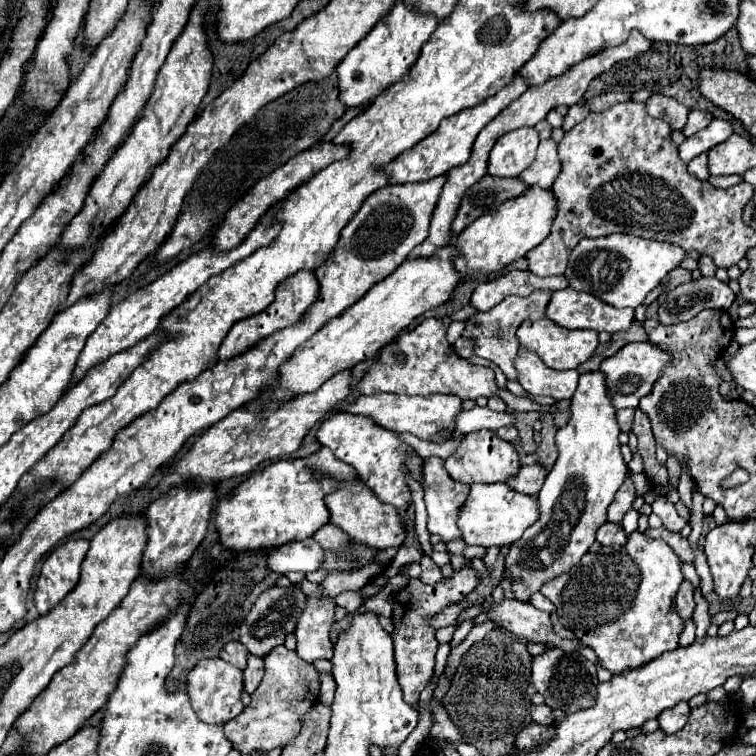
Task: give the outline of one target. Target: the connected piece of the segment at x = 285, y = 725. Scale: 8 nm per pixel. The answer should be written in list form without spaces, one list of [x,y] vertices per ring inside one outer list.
[[[277,646],[265,656],[265,676],[251,698],[251,704],[245,706],[237,718],[225,724],[225,736],[241,754],[285,748],[299,736],[303,716],[319,698],[319,672],[313,664],[303,662],[295,652],[285,646]]]

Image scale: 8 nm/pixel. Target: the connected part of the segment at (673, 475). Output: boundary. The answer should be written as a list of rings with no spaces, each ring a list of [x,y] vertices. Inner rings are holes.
[[[669,456],[669,460],[665,462],[665,468],[669,472],[669,488],[677,488],[679,478],[681,478],[681,464],[675,456]]]

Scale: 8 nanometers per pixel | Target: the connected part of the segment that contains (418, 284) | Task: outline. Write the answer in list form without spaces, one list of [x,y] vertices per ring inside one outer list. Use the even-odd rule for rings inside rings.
[[[447,246],[435,252],[431,258],[405,260],[399,270],[389,274],[379,286],[373,286],[355,306],[349,306],[341,316],[327,322],[317,334],[301,344],[289,362],[279,370],[279,382],[271,386],[277,400],[291,398],[291,394],[315,392],[327,378],[335,372],[355,366],[371,358],[381,346],[389,344],[403,328],[407,328],[413,318],[423,312],[443,304],[459,282],[459,274],[453,268],[455,248]]]

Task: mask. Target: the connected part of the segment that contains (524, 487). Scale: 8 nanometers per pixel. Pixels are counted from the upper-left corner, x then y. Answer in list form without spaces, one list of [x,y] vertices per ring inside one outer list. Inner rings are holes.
[[[531,464],[531,466],[521,466],[519,474],[515,478],[509,478],[509,486],[521,494],[529,494],[529,496],[535,496],[543,482],[545,482],[545,476],[547,476],[547,470],[543,470],[543,466],[539,464]]]

